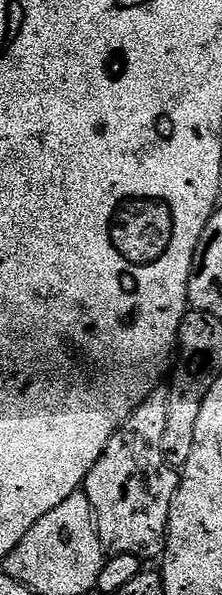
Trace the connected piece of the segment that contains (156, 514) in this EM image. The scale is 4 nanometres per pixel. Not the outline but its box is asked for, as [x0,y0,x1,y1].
[82,393,180,560]

